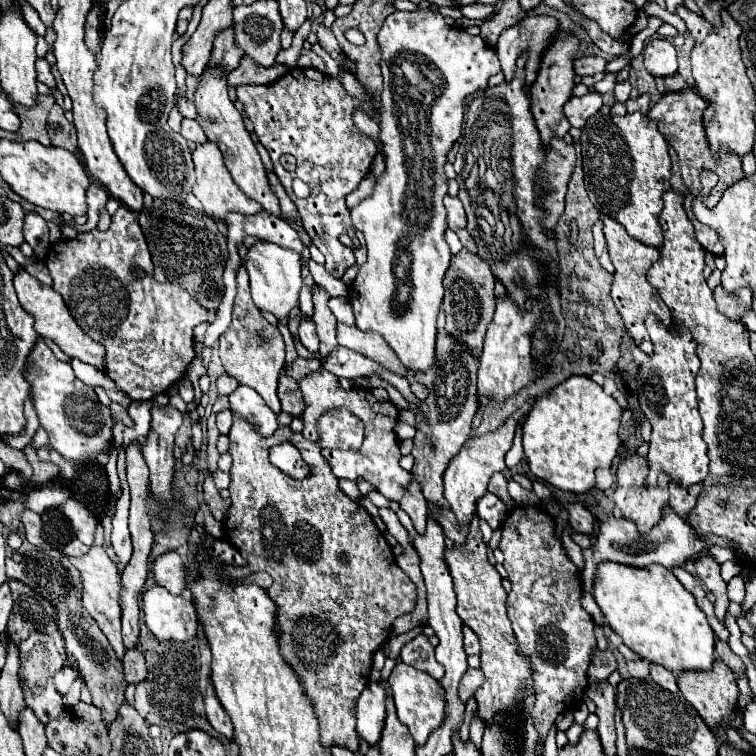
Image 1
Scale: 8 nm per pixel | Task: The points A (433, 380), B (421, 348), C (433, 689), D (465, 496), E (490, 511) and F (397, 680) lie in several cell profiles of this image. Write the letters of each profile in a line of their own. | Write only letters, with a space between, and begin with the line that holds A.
A
B
C F
D
E

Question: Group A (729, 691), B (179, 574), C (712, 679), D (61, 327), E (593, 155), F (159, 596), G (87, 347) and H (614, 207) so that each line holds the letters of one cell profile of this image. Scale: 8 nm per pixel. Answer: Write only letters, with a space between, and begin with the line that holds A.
A C
B
D G
E H
F

